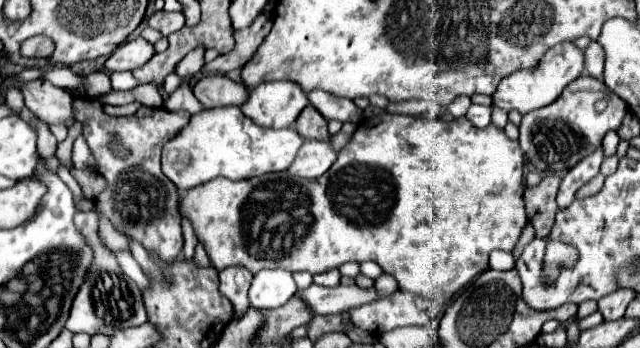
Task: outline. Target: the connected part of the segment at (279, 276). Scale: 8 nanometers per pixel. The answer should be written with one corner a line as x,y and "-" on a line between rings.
262,269
254,275
250,287
250,305
256,309
274,309
294,297
296,281
286,269

